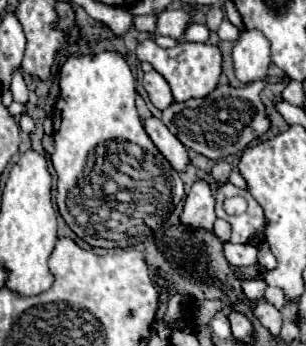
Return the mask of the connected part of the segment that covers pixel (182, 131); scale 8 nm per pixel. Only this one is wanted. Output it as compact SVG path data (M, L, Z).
M257 80L247 88L217 86L209 96L201 100L187 100L171 104L163 110L163 124L191 150L219 160L241 152L251 140L269 130L265 106L259 100L259 92L267 86L265 80Z

